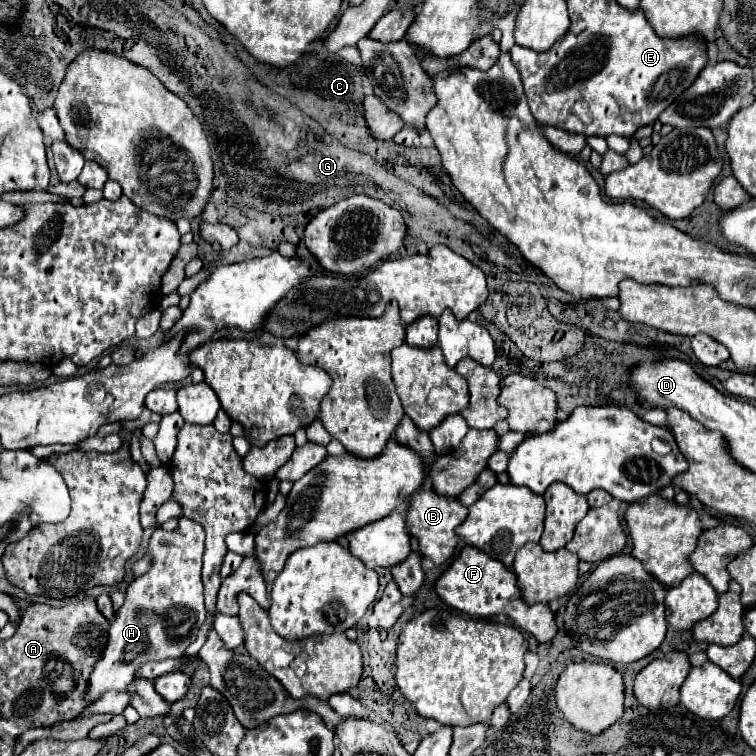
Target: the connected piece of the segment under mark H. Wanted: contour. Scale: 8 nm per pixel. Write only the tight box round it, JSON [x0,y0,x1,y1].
[85,517,205,703]

